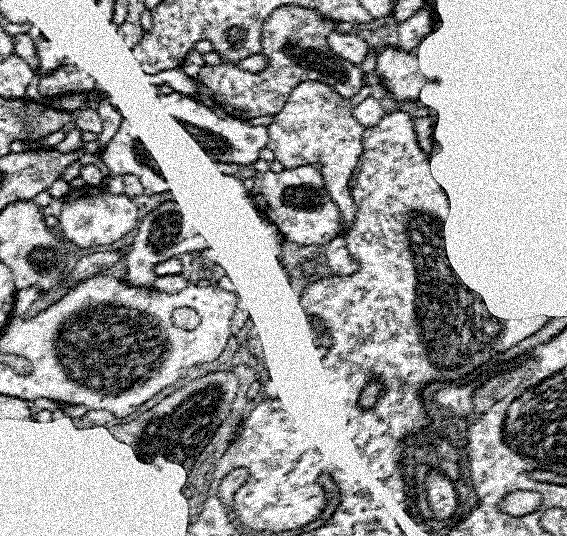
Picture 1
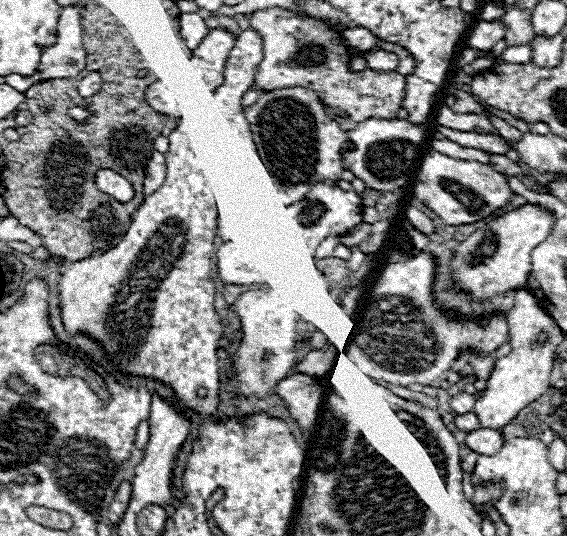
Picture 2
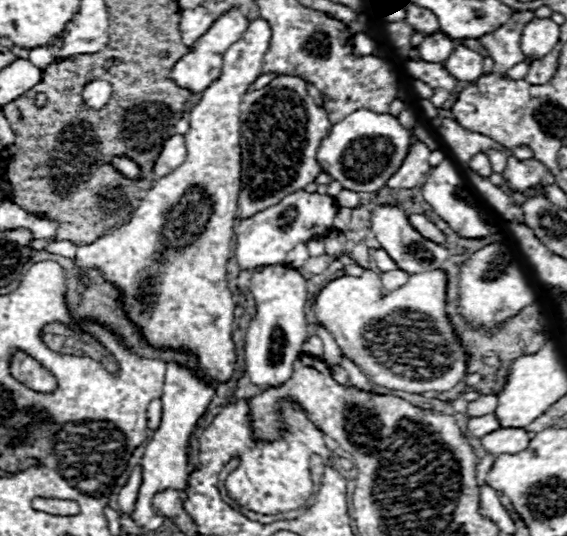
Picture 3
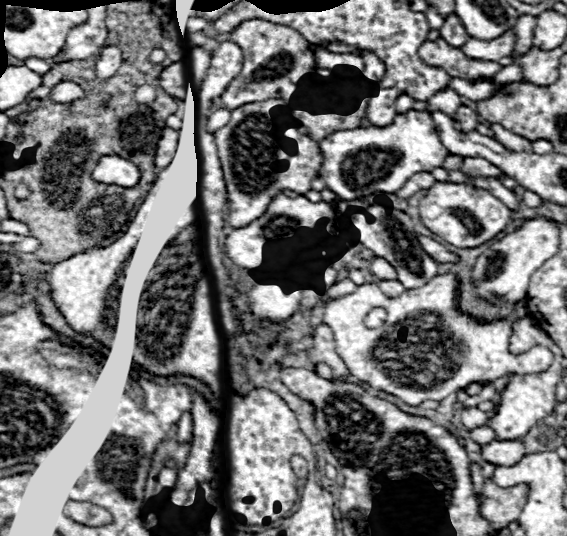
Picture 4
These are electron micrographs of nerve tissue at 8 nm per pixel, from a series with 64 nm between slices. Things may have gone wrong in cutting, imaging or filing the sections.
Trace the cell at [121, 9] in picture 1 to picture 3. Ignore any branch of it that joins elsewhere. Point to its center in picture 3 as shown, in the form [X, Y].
[437, 48]

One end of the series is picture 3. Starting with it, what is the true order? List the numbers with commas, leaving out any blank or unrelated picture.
3, 2, 4, 1

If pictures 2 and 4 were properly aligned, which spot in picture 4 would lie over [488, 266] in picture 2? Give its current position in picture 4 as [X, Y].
[487, 290]

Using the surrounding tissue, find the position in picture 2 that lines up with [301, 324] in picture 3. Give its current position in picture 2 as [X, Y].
[294, 341]

